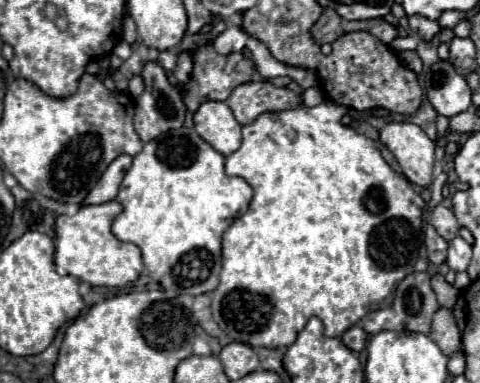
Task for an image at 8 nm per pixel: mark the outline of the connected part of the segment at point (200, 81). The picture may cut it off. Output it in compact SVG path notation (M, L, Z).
M209 41L207 45L199 47L193 51L193 71L191 71L191 79L185 83L183 87L183 99L185 105L191 113L195 113L195 109L199 109L199 105L207 99L213 101L225 101L229 99L231 91L241 85L241 83L249 83L249 81L261 81L261 75L257 73L251 55L247 53L229 53L229 55L219 55L213 47L213 43Z

